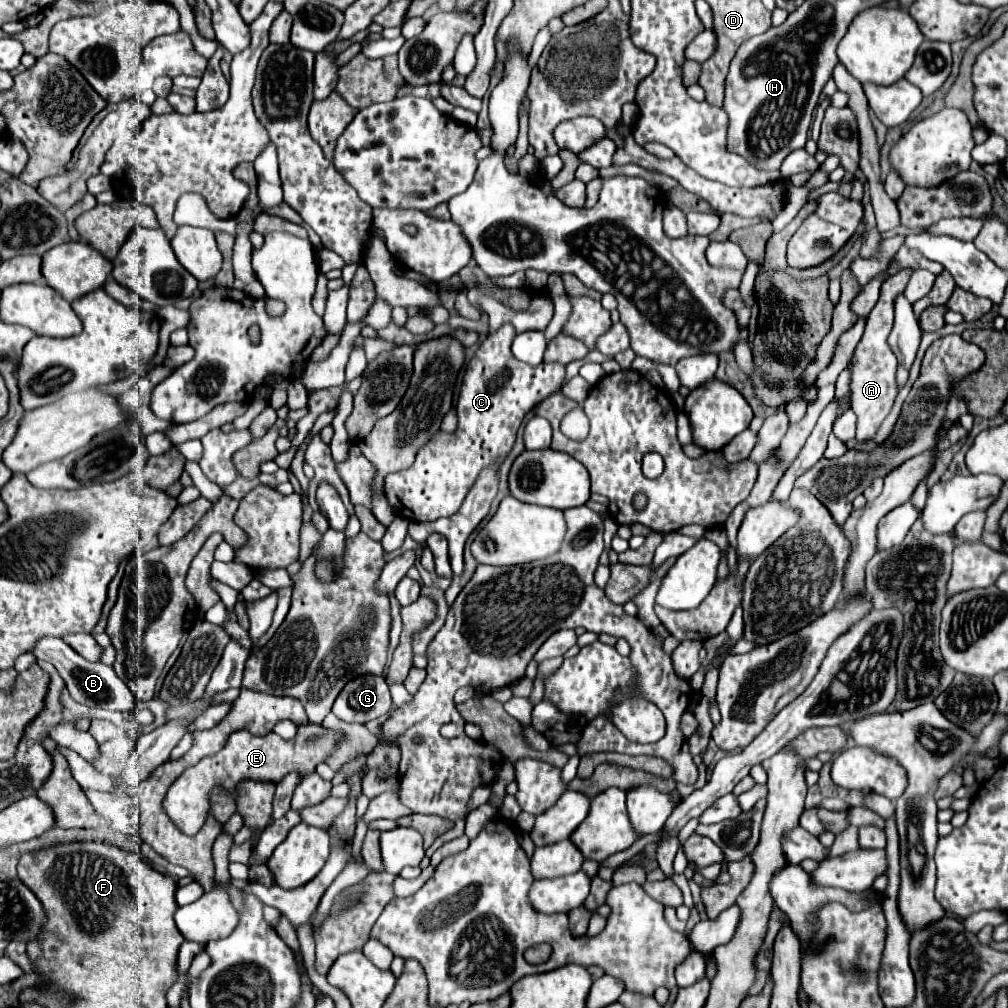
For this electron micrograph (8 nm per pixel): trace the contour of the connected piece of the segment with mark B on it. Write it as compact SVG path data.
M45 637L41 639L31 653L39 659L39 661L49 661L57 667L57 671L61 673L61 677L67 683L67 689L71 693L71 697L77 703L83 703L87 707L101 707L101 709L109 709L109 711L129 711L127 707L131 707L131 691L127 689L127 685L117 677L117 673L113 671L111 665L105 663L91 663L87 659L83 659L71 645L67 645L63 639L55 639L55 637Z

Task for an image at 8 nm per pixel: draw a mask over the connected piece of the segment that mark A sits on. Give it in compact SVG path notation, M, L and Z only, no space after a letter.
M901 269L897 275L889 277L881 285L881 297L873 311L867 317L865 333L861 341L857 343L857 349L853 353L853 377L851 377L851 409L857 413L857 441L869 441L877 435L877 429L889 415L895 395L897 395L897 383L895 383L895 369L897 369L897 357L893 355L887 337L893 329L893 299L901 295L907 287L909 275L913 275L913 269Z

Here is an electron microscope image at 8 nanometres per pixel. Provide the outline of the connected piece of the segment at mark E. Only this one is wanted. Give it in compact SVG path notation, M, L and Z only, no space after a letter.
M313 723L301 727L301 733L297 733L295 739L291 739L291 741L285 741L275 733L269 733L265 737L257 737L257 735L251 735L247 729L235 731L229 735L225 747L219 753L203 757L199 763L195 763L193 767L185 769L179 775L179 779L169 787L165 801L163 801L163 807L165 807L167 815L173 819L173 823L185 835L195 835L205 821L207 809L211 807L209 793L215 789L215 785L223 785L223 789L233 799L237 799L235 789L245 779L277 783L291 771L313 773L317 763L325 761L325 757L333 749L333 741L335 741L333 731L323 729L321 725L313 725Z

